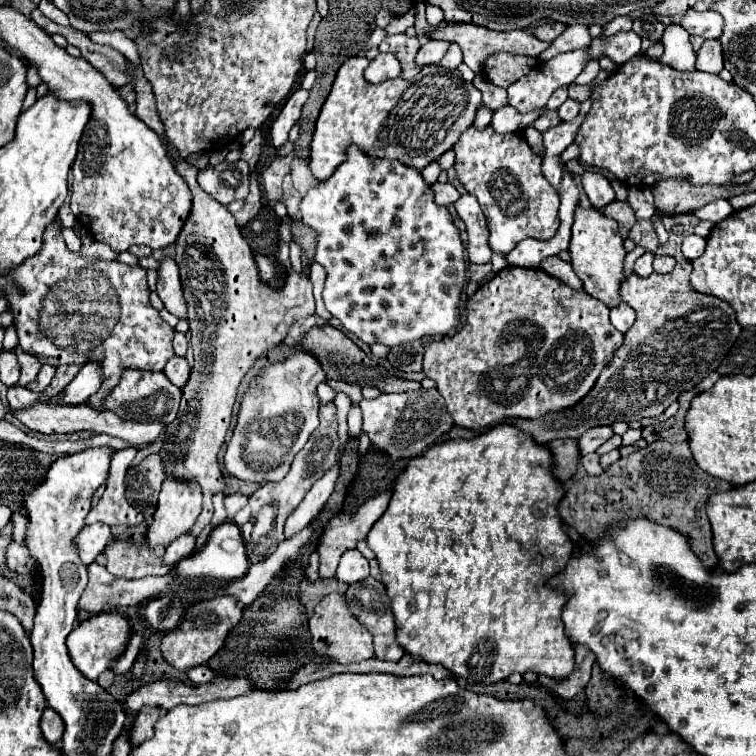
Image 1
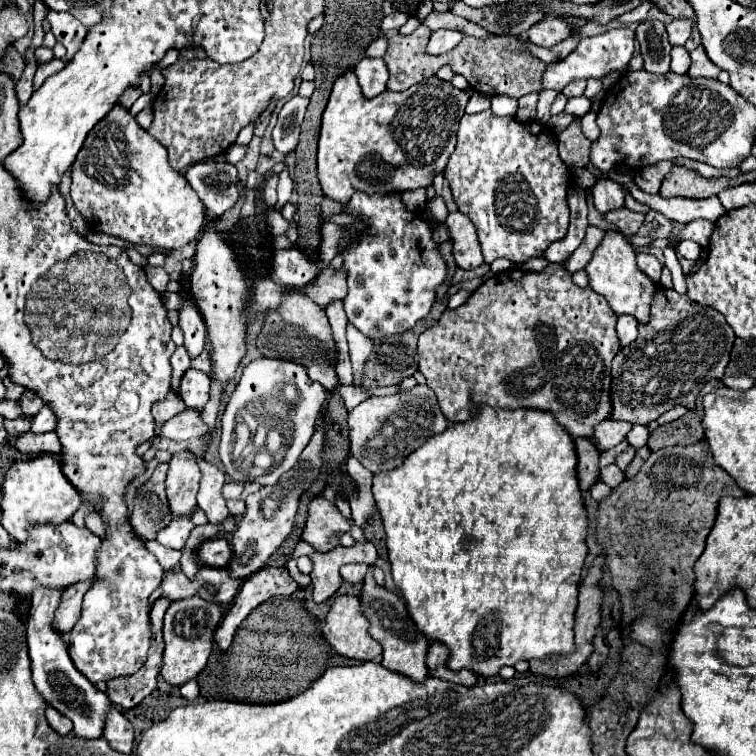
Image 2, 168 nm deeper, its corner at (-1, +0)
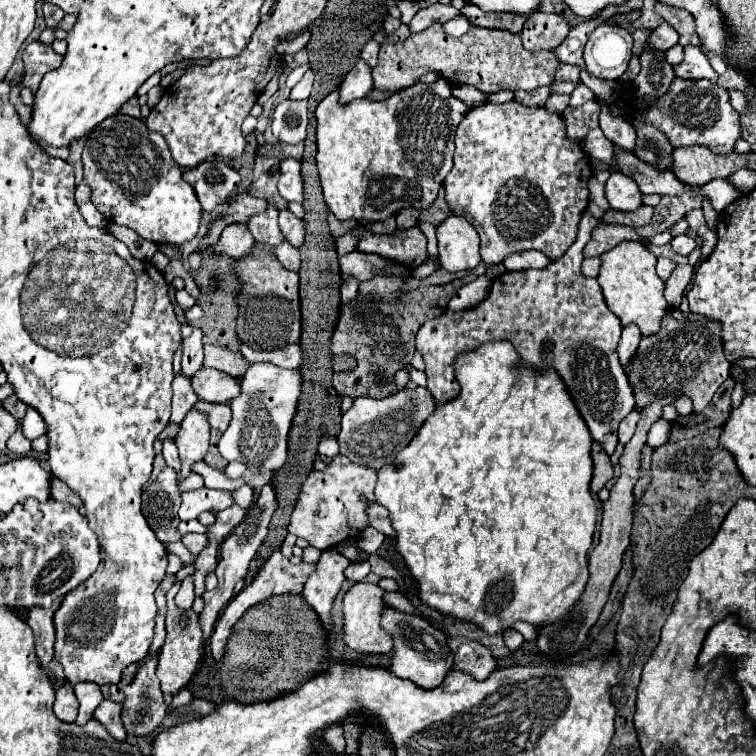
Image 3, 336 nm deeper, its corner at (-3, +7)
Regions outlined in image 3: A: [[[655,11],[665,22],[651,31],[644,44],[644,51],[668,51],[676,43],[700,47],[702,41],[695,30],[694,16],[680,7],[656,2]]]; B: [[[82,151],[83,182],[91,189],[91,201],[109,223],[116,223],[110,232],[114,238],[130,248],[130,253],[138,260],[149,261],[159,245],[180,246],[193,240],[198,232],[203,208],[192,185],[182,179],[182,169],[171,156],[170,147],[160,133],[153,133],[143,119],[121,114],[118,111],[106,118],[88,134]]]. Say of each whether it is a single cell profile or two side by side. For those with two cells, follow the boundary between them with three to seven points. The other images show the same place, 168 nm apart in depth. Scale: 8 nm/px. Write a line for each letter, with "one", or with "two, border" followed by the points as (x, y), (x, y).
A: two, border (665, 22), (677, 34), (678, 42)
B: two, border (116, 224), (125, 225), (145, 239), (150, 239), (159, 244)

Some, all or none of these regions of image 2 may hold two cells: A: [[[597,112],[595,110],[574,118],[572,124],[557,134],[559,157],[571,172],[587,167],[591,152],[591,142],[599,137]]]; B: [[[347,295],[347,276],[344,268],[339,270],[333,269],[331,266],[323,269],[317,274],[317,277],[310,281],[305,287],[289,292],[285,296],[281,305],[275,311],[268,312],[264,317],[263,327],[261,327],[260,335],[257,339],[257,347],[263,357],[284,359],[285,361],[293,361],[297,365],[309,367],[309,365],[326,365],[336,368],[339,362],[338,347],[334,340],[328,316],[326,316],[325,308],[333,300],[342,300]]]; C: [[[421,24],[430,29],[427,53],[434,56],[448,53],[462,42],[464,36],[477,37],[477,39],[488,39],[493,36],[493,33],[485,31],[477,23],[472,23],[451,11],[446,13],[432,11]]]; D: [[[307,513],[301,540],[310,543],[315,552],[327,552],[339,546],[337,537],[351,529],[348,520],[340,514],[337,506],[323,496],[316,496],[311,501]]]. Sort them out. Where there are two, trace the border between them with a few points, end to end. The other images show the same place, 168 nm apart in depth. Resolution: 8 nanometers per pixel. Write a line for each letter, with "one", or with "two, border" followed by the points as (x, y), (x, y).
A: two, border (577, 118), (576, 123), (580, 131), (590, 142)
B: two, border (297, 290), (311, 299), (324, 308)
C: two, border (431, 32), (442, 27), (458, 30), (465, 35)
D: one

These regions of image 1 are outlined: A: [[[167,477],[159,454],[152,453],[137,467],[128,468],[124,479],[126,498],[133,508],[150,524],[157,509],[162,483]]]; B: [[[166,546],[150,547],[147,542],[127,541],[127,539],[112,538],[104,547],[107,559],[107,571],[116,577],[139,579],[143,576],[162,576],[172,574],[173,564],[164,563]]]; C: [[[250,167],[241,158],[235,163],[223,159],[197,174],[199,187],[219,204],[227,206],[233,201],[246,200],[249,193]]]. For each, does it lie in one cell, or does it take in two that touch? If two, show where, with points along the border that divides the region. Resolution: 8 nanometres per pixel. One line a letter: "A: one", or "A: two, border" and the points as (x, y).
A: one
B: one
C: one

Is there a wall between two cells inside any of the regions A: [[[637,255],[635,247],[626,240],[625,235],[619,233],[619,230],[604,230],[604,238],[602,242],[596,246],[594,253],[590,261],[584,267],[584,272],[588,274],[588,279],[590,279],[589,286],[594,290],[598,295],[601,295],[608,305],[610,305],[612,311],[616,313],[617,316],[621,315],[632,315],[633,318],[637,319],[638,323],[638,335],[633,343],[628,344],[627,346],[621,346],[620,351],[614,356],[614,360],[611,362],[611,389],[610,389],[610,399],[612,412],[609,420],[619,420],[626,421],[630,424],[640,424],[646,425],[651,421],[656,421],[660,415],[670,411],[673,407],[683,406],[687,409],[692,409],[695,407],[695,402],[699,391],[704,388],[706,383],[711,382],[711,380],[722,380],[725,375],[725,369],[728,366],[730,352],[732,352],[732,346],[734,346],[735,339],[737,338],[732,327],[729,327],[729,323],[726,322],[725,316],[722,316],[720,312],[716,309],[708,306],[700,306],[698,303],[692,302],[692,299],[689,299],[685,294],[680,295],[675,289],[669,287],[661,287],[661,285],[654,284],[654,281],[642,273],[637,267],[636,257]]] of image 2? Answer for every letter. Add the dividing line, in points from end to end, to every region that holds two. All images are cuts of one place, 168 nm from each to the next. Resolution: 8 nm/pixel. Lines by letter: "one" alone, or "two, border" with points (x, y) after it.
A: two, border (657, 285), (651, 297), (648, 319), (638, 324)

